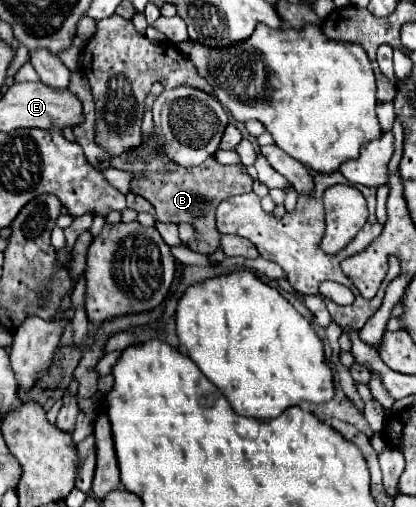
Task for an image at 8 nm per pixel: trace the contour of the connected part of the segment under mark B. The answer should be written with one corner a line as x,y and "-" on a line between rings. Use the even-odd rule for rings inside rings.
125,156
113,158
113,166
119,170
133,172
137,178
131,182
131,192
149,200
157,210
159,222
189,222
195,228
195,238
187,242
187,246
199,254
211,256
219,248
221,236
217,236
215,228
215,210
221,200
227,200
237,194
245,194
251,190
253,180
245,172
245,166
223,166
215,160
215,156
205,160
205,166
195,168
181,168
171,160
157,156
149,158
147,162
141,160
125,160

